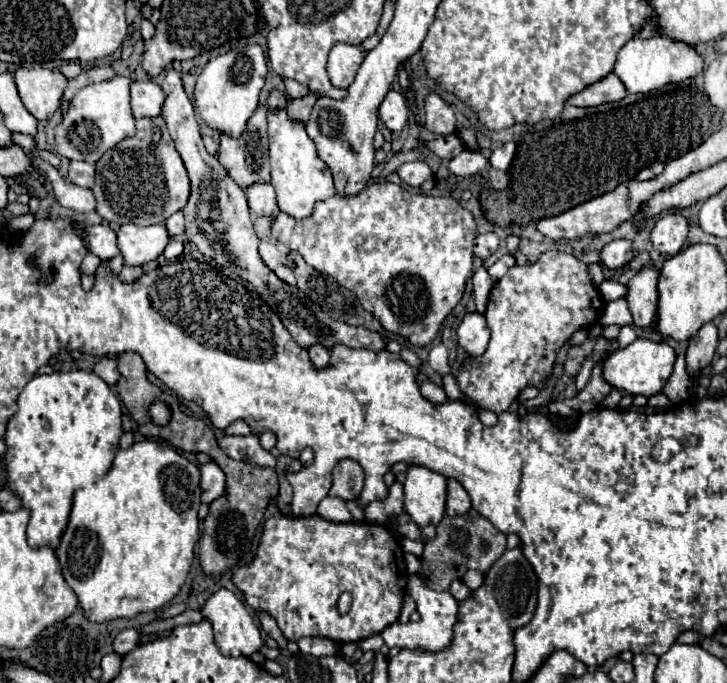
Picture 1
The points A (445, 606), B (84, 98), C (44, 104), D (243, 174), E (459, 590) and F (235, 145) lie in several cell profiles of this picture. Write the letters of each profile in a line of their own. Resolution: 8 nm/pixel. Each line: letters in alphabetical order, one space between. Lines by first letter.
A
B
C
D F
E

